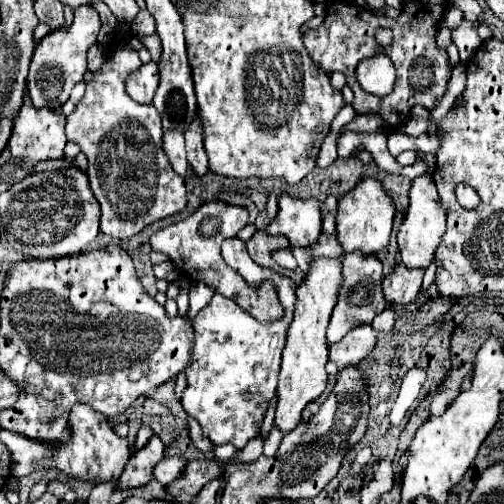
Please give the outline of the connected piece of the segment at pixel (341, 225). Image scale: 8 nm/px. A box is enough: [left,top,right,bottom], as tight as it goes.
[336,179,394,253]

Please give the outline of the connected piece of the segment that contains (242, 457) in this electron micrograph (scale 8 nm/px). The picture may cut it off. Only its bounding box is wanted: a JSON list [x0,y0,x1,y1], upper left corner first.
[228,437,264,463]

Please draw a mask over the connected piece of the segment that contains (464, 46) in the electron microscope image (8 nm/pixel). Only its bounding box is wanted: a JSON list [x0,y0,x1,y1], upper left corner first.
[452,19,482,63]

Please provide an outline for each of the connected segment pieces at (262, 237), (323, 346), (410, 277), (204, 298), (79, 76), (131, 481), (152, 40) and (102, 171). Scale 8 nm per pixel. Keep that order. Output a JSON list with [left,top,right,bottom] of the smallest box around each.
[[246,231,290,269],[274,257,342,433],[382,263,424,307],[188,283,216,321],[28,5,100,109],[116,437,164,491],[142,33,162,63],[66,31,186,239]]

